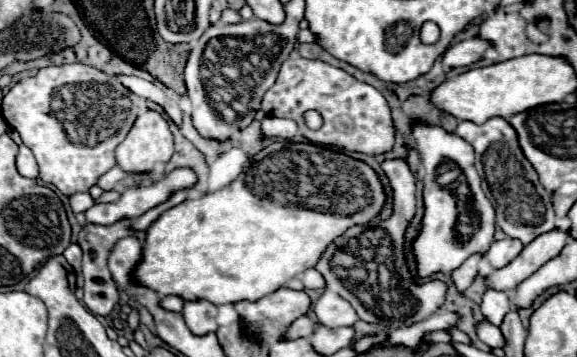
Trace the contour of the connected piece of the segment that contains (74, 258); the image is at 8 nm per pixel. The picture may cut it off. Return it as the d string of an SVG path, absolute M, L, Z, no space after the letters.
M75 242L75 244L71 244L65 252L63 252L63 256L67 258L67 262L75 268L75 272L81 272L81 258L83 258L83 250L81 250L81 246Z

